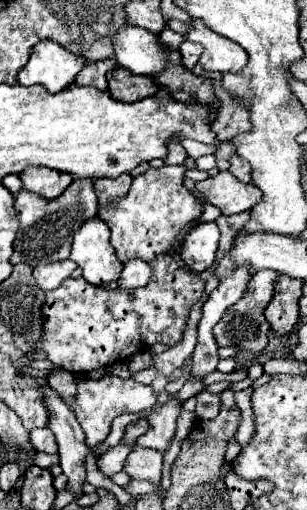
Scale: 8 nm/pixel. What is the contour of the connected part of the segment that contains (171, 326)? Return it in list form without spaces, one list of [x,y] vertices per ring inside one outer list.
[[[160,254],[150,262],[152,284],[142,288],[106,290],[88,284],[84,278],[66,278],[56,290],[46,294],[42,306],[44,334],[36,360],[50,360],[72,374],[88,374],[96,368],[124,362],[134,352],[156,342],[176,346],[188,322],[190,308],[204,292],[204,280],[180,268],[170,254]]]

